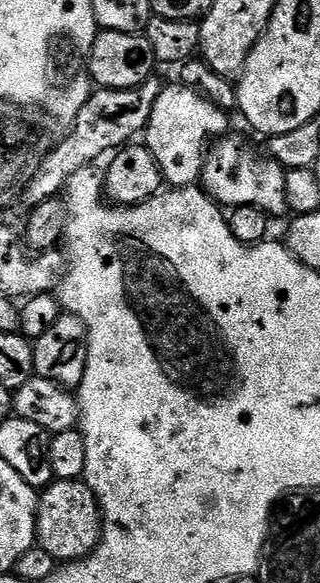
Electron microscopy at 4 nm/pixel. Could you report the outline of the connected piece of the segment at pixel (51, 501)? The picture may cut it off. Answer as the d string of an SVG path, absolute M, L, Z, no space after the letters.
M55 480L43 487L39 494L39 511L35 517L35 537L38 549L49 552L56 563L66 564L87 558L97 548L103 534L103 516L99 513L99 500L82 480Z

